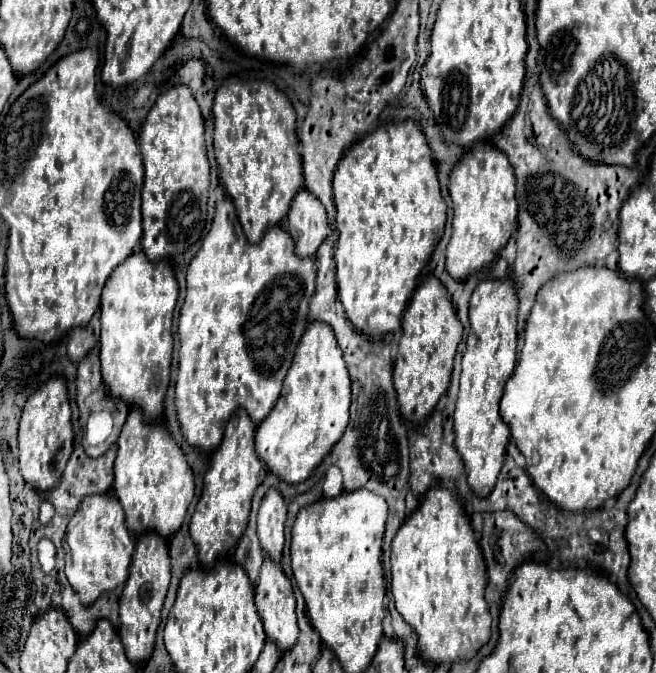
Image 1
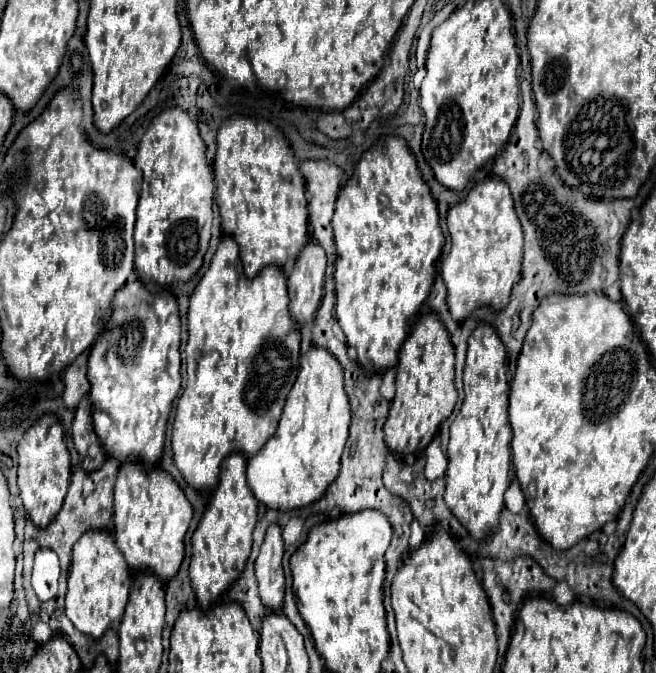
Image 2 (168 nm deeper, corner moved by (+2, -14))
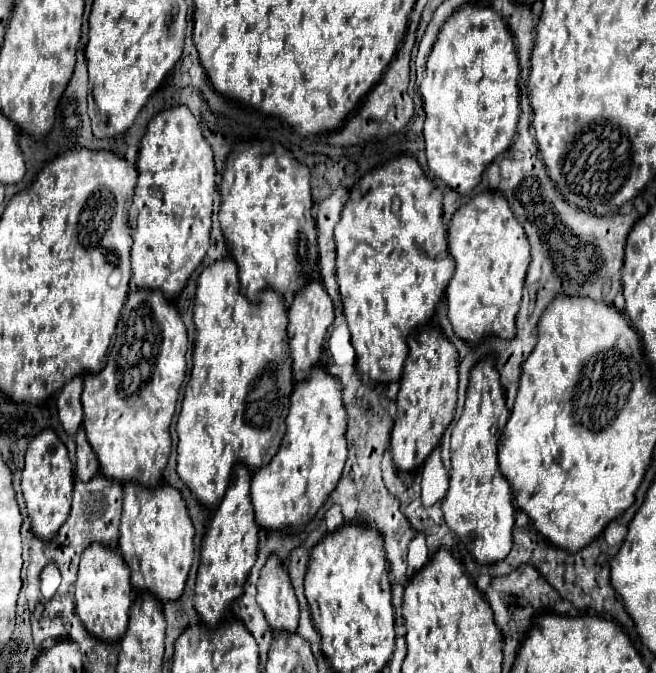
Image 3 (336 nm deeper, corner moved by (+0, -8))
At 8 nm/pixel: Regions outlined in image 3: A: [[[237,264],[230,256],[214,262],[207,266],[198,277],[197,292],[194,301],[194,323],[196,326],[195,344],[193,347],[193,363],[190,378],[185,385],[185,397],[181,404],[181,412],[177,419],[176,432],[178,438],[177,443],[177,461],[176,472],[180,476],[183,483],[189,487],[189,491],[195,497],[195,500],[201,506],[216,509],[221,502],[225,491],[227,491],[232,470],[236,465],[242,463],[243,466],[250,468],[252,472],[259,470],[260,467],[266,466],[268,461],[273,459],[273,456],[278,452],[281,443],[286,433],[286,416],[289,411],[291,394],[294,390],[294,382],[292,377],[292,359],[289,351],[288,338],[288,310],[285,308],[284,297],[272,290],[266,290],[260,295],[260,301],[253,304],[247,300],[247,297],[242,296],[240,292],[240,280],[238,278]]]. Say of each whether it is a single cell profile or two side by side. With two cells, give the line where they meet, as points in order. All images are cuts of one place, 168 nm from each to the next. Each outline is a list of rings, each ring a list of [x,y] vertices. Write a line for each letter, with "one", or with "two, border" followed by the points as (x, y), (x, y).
A: one

